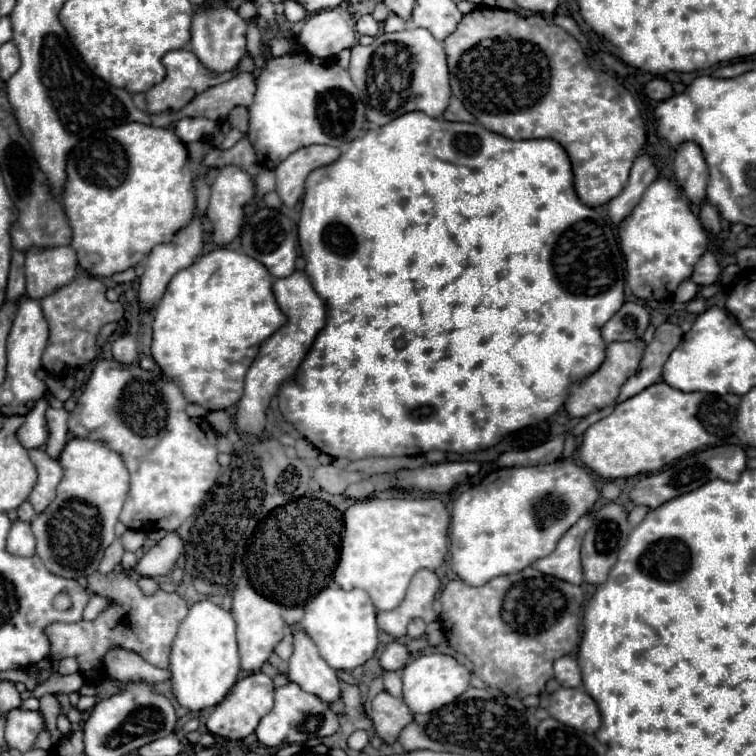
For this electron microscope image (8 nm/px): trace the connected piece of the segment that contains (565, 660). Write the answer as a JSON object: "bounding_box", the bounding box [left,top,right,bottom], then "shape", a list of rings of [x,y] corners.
{"bounding_box":[555,655,581,687],"shape":[[[565,655],[555,661],[555,679],[561,687],[581,687],[581,669],[575,657]]]}

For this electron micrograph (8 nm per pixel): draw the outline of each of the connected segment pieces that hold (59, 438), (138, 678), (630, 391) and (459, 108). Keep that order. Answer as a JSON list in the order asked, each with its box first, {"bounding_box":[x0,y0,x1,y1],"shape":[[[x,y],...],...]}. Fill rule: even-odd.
[{"bounding_box":[45,409,69,459],"shape":[[[47,409],[45,411],[45,419],[47,419],[47,427],[49,427],[49,441],[47,441],[45,453],[51,459],[59,459],[61,449],[65,447],[67,417],[69,417],[69,413],[65,409]]]},{"bounding_box":[105,649,171,685],"shape":[[[111,649],[105,655],[105,671],[113,681],[119,681],[121,685],[127,683],[155,685],[159,681],[171,679],[169,669],[159,669],[155,665],[149,665],[147,661],[125,649]]]},{"bounding_box":[617,321,683,401],"shape":[[[669,321],[661,323],[655,331],[653,341],[645,347],[639,371],[633,377],[629,377],[627,383],[621,387],[617,401],[625,401],[625,399],[637,395],[639,391],[647,389],[649,385],[657,383],[661,377],[663,363],[667,361],[669,353],[681,343],[681,339],[683,339],[683,331],[677,323],[669,323]]]},{"bounding_box":[443,97,477,123],"shape":[[[451,97],[451,105],[449,105],[449,109],[445,111],[443,119],[447,119],[447,121],[467,121],[467,123],[475,123],[475,121],[477,121],[477,119],[461,105],[461,101],[457,101],[457,97]]]}]

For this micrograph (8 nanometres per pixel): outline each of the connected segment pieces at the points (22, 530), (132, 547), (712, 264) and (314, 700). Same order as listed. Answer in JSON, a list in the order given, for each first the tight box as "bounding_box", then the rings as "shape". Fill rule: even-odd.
[{"bounding_box":[7,519,35,557],"shape":[[[17,519],[11,525],[9,537],[7,537],[7,549],[13,555],[21,555],[21,557],[31,557],[35,555],[35,537],[31,533],[31,525]]]},{"bounding_box":[121,529,145,551],"shape":[[[127,529],[121,537],[121,543],[123,543],[123,549],[125,551],[139,551],[141,545],[145,541],[145,533],[143,531],[131,531]]]},{"bounding_box":[691,251,721,285],"shape":[[[707,251],[701,257],[701,261],[695,265],[691,279],[697,285],[711,285],[711,283],[715,283],[719,273],[721,273],[721,267],[719,267],[719,261],[717,261],[717,255],[713,251]]]},{"bounding_box":[255,683,339,747],"shape":[[[287,683],[275,689],[275,707],[259,721],[255,735],[265,747],[279,747],[283,743],[305,743],[311,737],[327,737],[339,729],[339,715],[331,711],[327,703],[323,703],[317,695],[301,691],[299,685]]]}]

